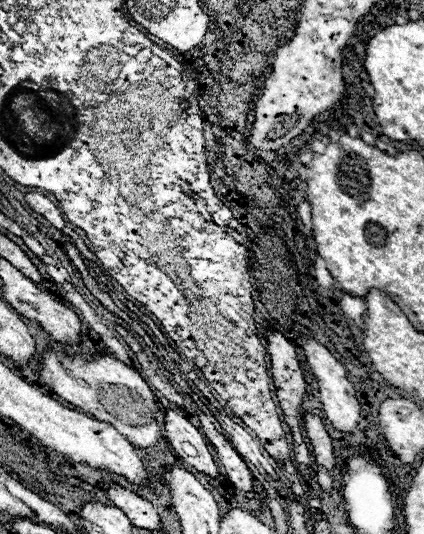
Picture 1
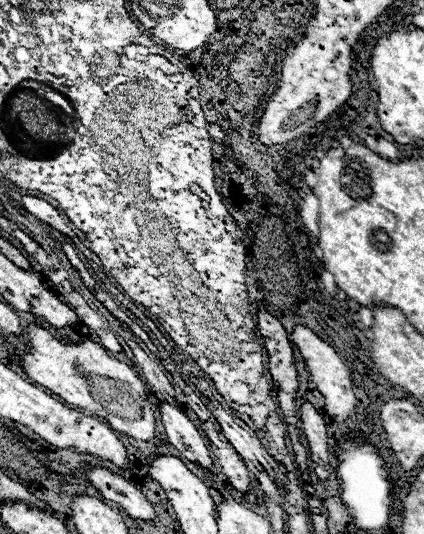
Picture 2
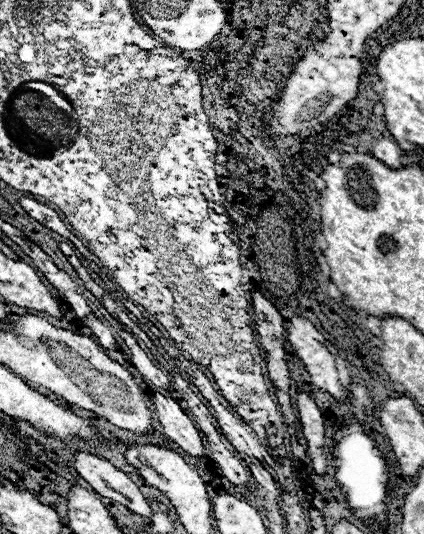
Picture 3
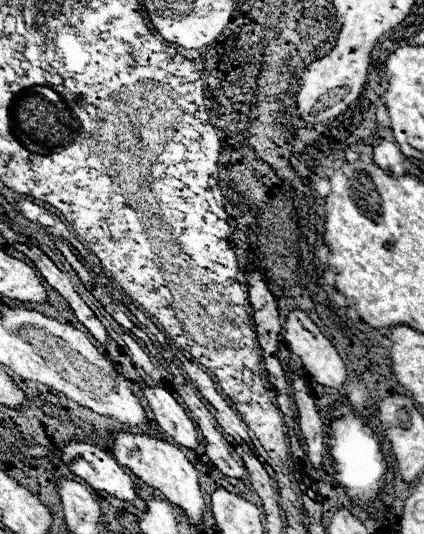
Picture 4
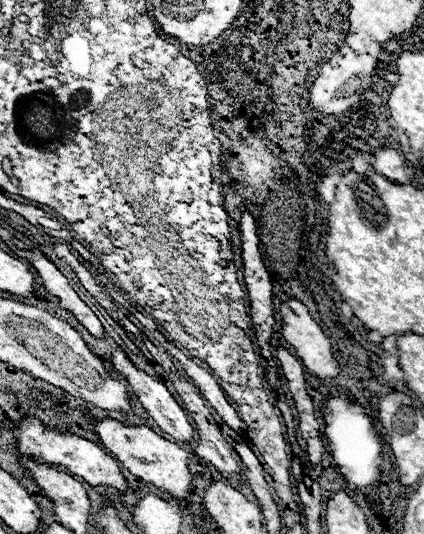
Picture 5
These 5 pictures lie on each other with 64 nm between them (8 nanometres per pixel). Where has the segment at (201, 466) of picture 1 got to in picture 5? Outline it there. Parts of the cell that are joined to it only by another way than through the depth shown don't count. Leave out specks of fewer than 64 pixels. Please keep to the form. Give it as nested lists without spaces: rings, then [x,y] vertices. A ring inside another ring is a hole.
[[[118,346],[118,348],[116,348],[116,352],[114,352],[114,356],[112,356],[112,366],[114,366],[114,370],[118,370],[120,376],[128,382],[130,390],[136,394],[138,402],[140,402],[142,408],[148,412],[148,416],[150,416],[166,434],[174,436],[174,438],[180,440],[180,442],[192,440],[194,430],[192,430],[192,426],[190,426],[190,422],[188,422],[186,412],[180,408],[180,404],[174,400],[174,396],[168,392],[168,388],[166,388],[160,380],[156,380],[154,376],[146,374],[144,370],[136,368],[136,366],[130,362],[130,358],[128,358],[128,354],[126,354],[126,346]]]

